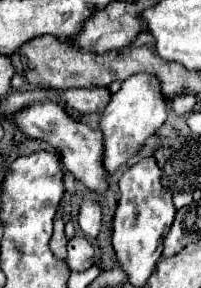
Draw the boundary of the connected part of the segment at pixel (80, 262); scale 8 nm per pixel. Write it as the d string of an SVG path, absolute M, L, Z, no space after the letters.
M75 236L67 244L67 264L73 272L89 270L95 264L95 248L87 238Z

